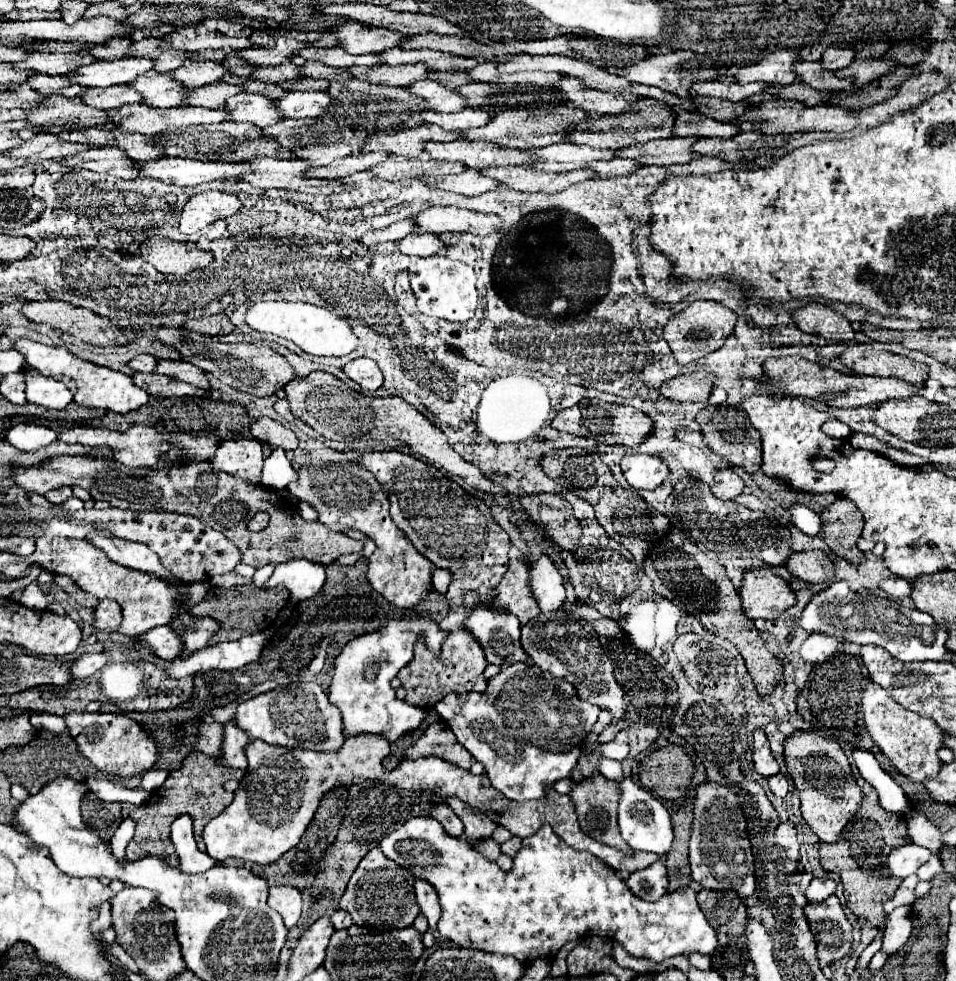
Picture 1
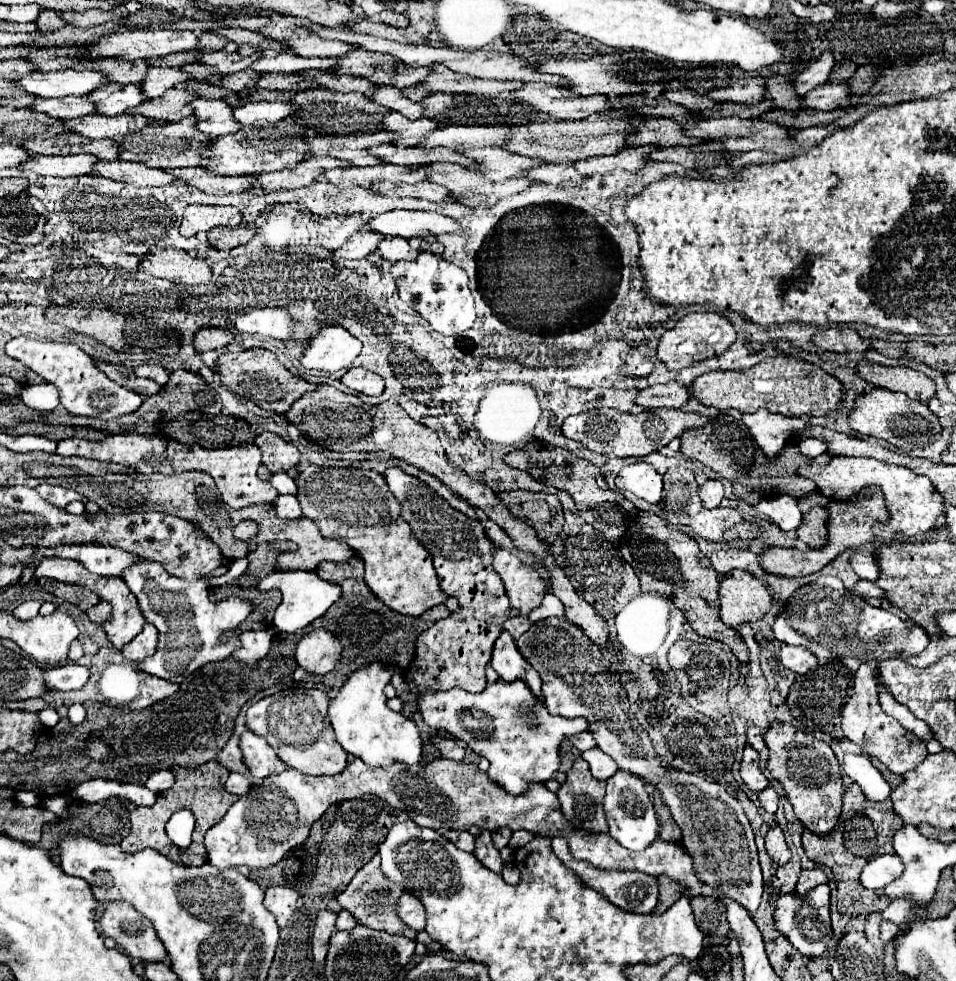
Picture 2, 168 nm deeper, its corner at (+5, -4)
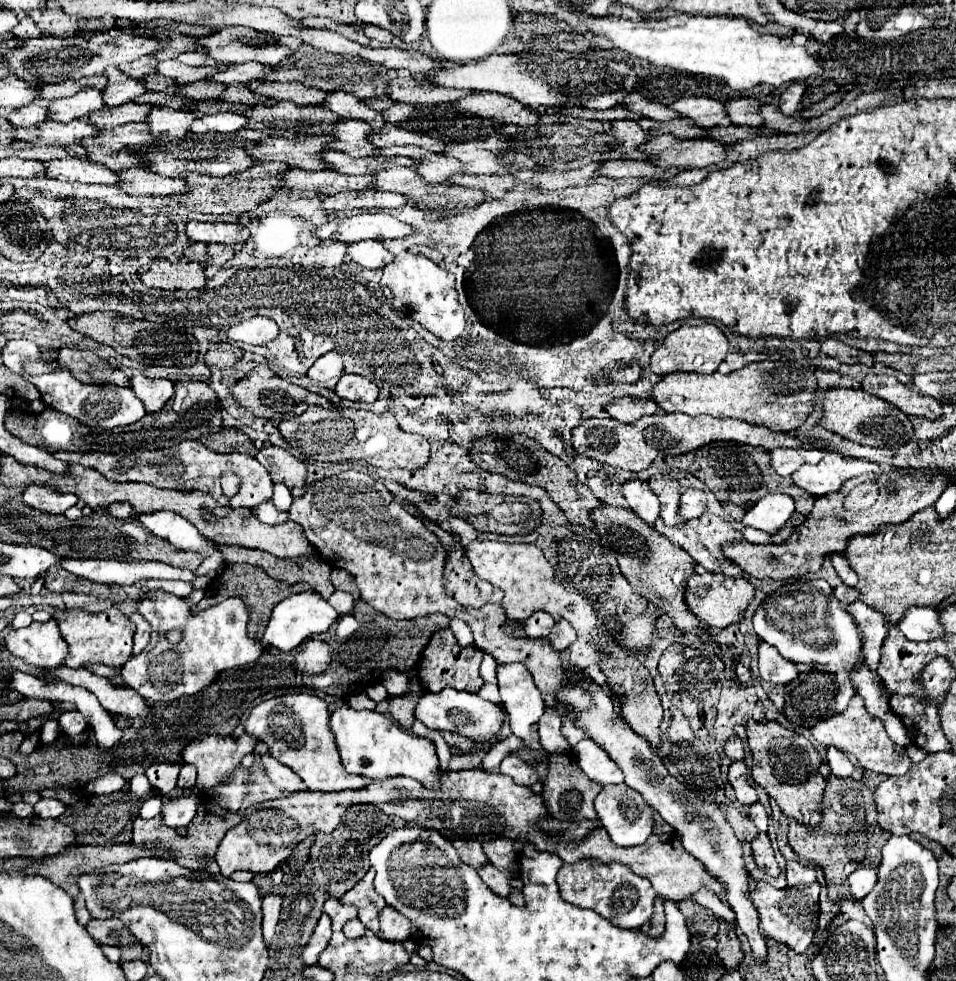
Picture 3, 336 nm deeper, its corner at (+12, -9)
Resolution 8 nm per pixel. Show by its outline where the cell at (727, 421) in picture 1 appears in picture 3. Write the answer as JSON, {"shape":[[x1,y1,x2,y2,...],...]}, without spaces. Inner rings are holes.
{"shape":[[718,441,718,443,710,443,698,451,686,453,680,459,666,459,668,467,676,467,676,469,684,469,688,473,692,473,694,477,698,477,714,495,720,503,736,503,744,509,754,507,754,503,758,503,758,489,762,489,762,493,768,493,772,487,792,487,792,499,796,501,796,511,800,515,808,515,812,505,814,505,814,497,808,495,806,491,802,491,800,487,794,485,794,481,790,477,780,477,776,475,776,471,770,467,770,453,762,447,748,447,748,445,740,445,734,441],[728,453,728,459,722,459],[748,487,748,491,746,491],[758,487,758,489,754,489],[746,493,750,497,746,497]]}

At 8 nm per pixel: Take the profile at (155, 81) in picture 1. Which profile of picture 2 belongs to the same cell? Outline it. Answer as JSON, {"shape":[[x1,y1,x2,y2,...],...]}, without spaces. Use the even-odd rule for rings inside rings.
{"shape":[[109,82,107,86,101,86,99,90,93,90,89,98,97,104,99,114,125,114,129,108,139,106,145,102,145,92,141,90,139,84,117,84]]}

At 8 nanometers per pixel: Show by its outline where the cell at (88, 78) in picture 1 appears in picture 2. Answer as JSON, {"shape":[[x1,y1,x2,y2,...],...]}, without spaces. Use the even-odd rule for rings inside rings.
{"shape":[[59,70,59,72,31,72,19,80,19,86,41,98,85,96,107,84,107,74,101,70]]}

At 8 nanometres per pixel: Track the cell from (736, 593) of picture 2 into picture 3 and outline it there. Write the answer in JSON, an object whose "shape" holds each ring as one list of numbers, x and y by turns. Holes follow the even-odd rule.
{"shape":[[704,573,694,574,688,583,686,583,686,591,684,591,684,601,688,605,688,609,702,621,706,621,706,625,734,625,742,619,748,603,754,597,754,587,750,585,750,581,746,577,724,577,722,573]]}

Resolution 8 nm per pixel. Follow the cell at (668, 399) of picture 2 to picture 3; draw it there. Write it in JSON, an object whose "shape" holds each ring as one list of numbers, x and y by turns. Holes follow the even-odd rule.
{"shape":[[620,397,620,399,612,399,604,405,604,411,620,421,620,423,634,423,636,419,644,417,644,415,654,415,658,413,658,405,652,399,630,399,630,397]]}

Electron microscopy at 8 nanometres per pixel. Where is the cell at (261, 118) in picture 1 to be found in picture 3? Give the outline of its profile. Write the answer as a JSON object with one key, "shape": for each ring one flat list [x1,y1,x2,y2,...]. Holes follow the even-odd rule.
{"shape":[[154,107,150,109,150,115,146,115,146,123,152,135,160,133,160,135,172,135,172,137,184,137,194,119,196,119,196,113,178,111,170,107]]}

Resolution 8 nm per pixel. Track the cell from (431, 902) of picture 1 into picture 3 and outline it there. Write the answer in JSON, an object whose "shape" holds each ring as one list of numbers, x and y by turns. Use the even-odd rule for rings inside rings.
{"shape":[[386,905,380,913,380,933,378,935,384,941,404,943,410,939,410,921]]}

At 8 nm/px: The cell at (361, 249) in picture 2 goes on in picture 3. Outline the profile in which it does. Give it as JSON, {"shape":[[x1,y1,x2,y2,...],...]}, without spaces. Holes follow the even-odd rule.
{"shape":[[324,241,318,247,310,249,302,261,304,267,338,267,342,265,348,255,346,255,346,247,348,245,338,245,334,241]]}

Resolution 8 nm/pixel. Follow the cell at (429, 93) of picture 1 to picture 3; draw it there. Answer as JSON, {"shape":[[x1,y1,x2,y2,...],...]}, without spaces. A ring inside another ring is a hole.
{"shape":[[344,91,330,93,320,105,330,109,332,113,336,113,340,119,362,119,362,121,370,123,376,129,386,125,386,121,380,115,380,111,370,109,364,101,360,101,358,97,354,97,350,93,344,93]]}

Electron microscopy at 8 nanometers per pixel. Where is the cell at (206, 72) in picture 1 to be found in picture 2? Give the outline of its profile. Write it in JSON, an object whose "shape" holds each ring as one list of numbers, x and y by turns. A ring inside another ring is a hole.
{"shape":[[151,68,147,78,141,82,141,88,145,90,145,94,149,98,157,98,161,94,165,94,165,90,181,84,181,82,187,82,189,80,189,74,183,72,181,68]]}

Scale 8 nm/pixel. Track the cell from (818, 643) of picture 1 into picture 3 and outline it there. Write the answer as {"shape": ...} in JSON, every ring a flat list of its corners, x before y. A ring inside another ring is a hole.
{"shape":[[760,641,758,645,758,669,760,669,760,679,778,685,788,685,798,677,796,665,784,659,774,647,770,647,764,641]]}

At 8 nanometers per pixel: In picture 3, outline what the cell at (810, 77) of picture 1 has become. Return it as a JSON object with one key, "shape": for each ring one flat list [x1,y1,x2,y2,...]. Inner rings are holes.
{"shape":[[736,97,724,103,726,115,734,125,746,125,746,127,762,127,762,115,760,115,760,101,758,99,746,99]]}

